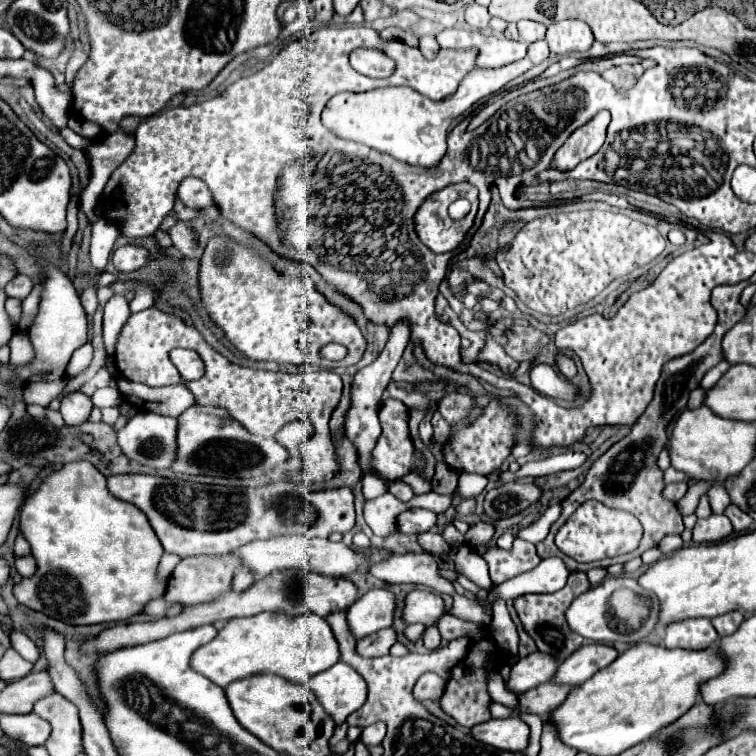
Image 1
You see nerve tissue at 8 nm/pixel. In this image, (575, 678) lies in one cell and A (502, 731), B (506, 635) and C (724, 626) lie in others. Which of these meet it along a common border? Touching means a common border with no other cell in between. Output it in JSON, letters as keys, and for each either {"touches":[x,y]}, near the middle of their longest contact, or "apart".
{"A":"apart","B":"apart","C":"apart"}

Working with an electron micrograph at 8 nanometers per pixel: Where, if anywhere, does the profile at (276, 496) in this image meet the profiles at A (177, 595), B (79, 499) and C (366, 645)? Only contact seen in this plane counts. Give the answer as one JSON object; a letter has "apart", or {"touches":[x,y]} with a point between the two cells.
{"A":{"touches":[206,554]},"B":{"touches":[139,510]},"C":"apart"}

